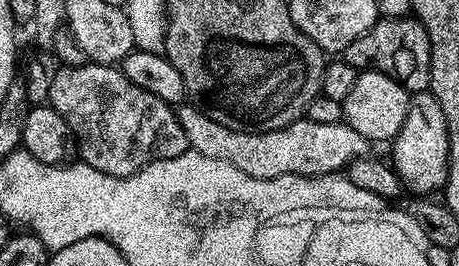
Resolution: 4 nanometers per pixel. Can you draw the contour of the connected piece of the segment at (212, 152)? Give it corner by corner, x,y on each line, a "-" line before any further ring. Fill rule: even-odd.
184,104
179,107
180,123
182,130
186,132
189,147
198,151
202,156
214,156
218,160
226,160
226,164
234,164
234,168
242,168
246,176
255,178
277,178
278,176
322,176
323,174
335,174
343,171
356,158
365,157
369,153
370,144
354,128
343,121
338,124
314,124
307,120
290,123
286,128
277,130
235,130
226,128
226,124
218,124
208,114
205,114
195,104

